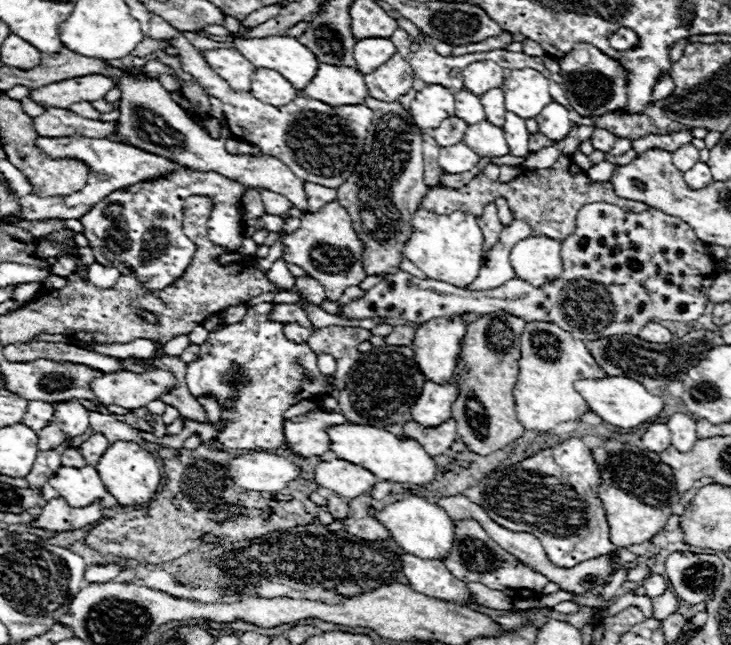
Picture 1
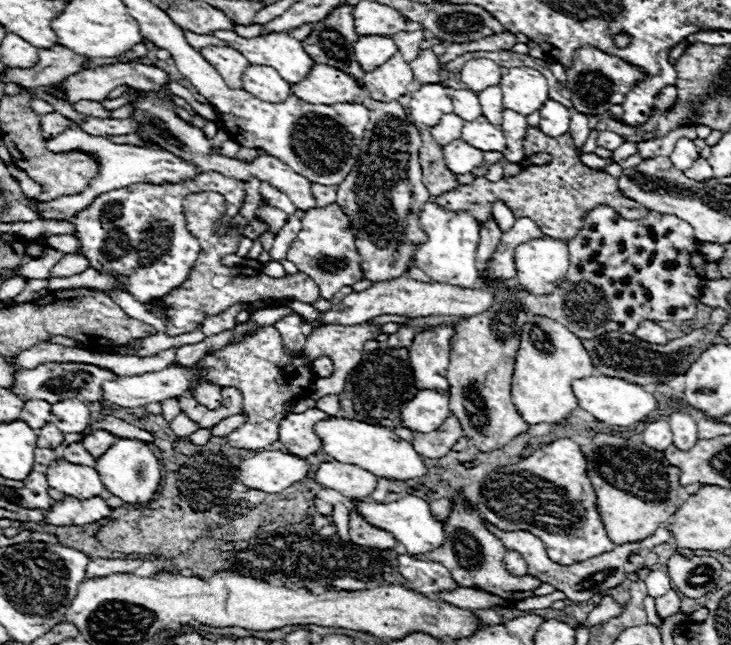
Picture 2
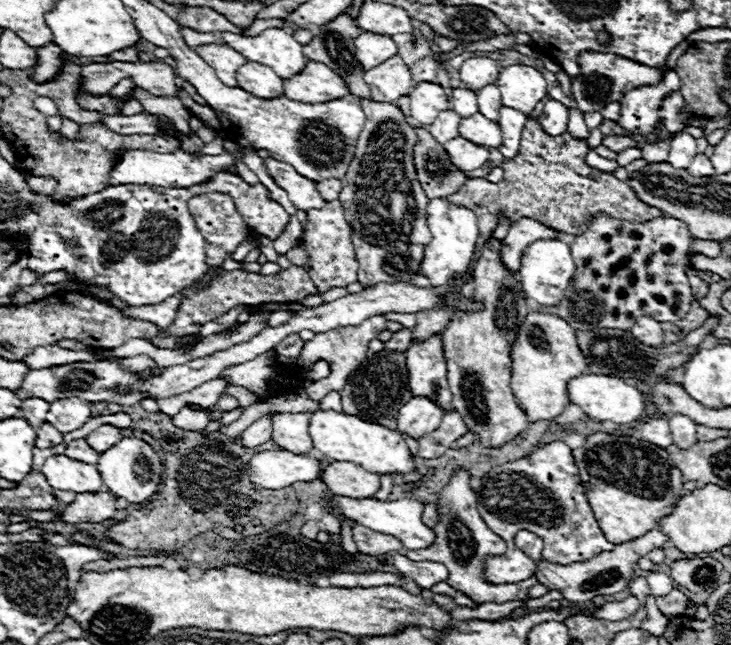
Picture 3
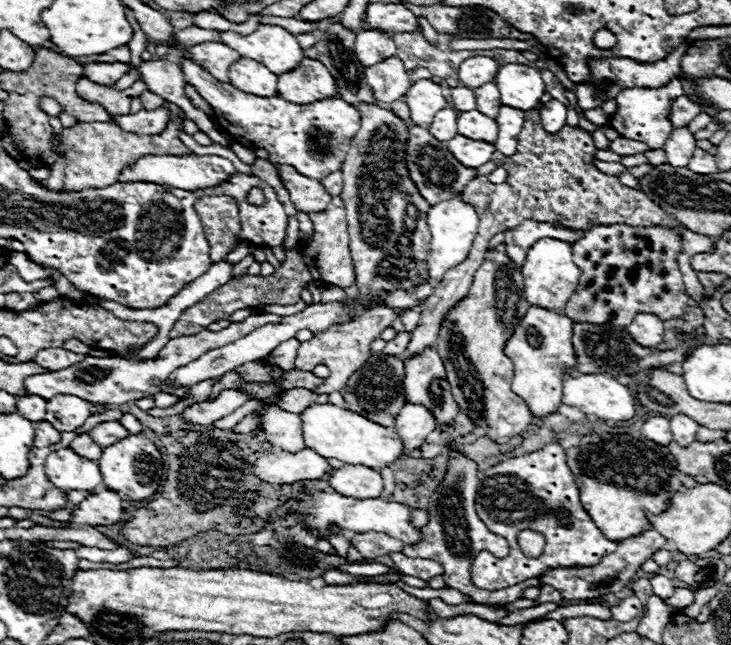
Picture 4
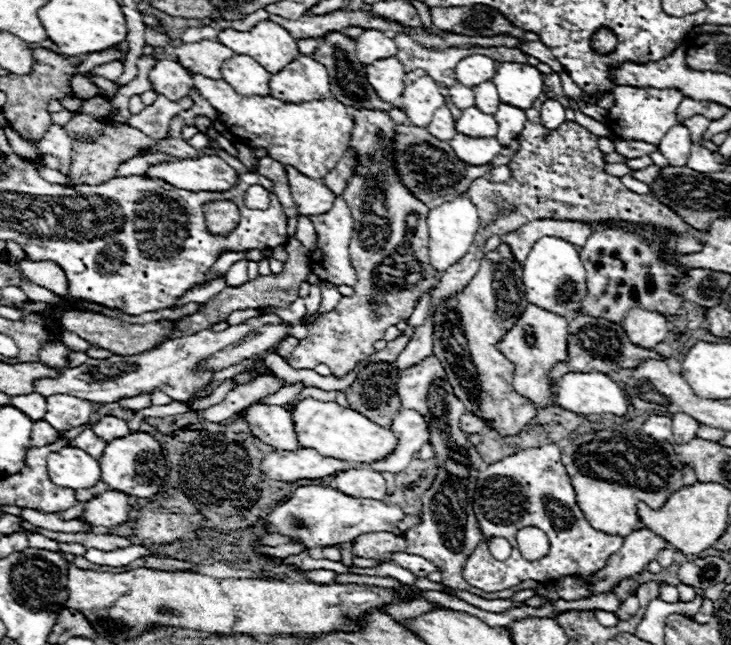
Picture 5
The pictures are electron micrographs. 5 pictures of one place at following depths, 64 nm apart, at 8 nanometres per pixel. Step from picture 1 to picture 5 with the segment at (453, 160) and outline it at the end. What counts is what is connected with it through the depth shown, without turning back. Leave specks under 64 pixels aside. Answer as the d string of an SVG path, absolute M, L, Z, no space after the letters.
M456 134L450 140L450 146L462 162L472 166L488 164L502 148L496 138L468 138L464 134Z

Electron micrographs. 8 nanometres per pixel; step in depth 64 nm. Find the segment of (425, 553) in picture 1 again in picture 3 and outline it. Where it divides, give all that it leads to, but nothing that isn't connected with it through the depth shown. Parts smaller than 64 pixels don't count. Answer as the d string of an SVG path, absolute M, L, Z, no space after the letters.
M338 496L336 498L338 506L334 510L334 514L338 516L338 512L342 512L350 522L358 522L370 530L382 532L382 534L390 534L394 538L398 538L402 542L404 548L408 550L420 550L420 548L428 548L430 544L434 544L434 530L430 526L426 526L422 522L422 510L424 504L412 498L402 498L402 500L394 500L394 502L382 502L376 498L366 498L366 500L358 500L358 498L344 498Z

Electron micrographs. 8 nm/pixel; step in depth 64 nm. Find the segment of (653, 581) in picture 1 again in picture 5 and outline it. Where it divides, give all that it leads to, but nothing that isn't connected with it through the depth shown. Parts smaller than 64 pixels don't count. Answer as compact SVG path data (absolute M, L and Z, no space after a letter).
M658 582L658 586L660 586L660 600L664 600L664 602L676 602L678 600L676 586L672 586L668 582Z

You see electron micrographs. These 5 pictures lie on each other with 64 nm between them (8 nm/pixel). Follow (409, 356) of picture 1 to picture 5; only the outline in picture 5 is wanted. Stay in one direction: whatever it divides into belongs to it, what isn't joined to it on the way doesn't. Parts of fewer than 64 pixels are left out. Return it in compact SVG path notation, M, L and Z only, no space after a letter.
M372 362L356 376L356 382L344 390L352 410L364 414L372 422L390 428L392 418L400 410L396 382L400 372L394 364Z

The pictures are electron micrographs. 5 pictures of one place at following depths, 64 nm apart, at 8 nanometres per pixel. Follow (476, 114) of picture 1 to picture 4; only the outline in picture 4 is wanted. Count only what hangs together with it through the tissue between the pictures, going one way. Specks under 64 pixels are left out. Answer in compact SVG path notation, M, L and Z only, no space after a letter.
M456 86L456 88L450 88L450 96L452 96L452 106L454 106L454 110L458 110L458 112L476 110L474 90L470 90L470 88L466 88L466 86Z

